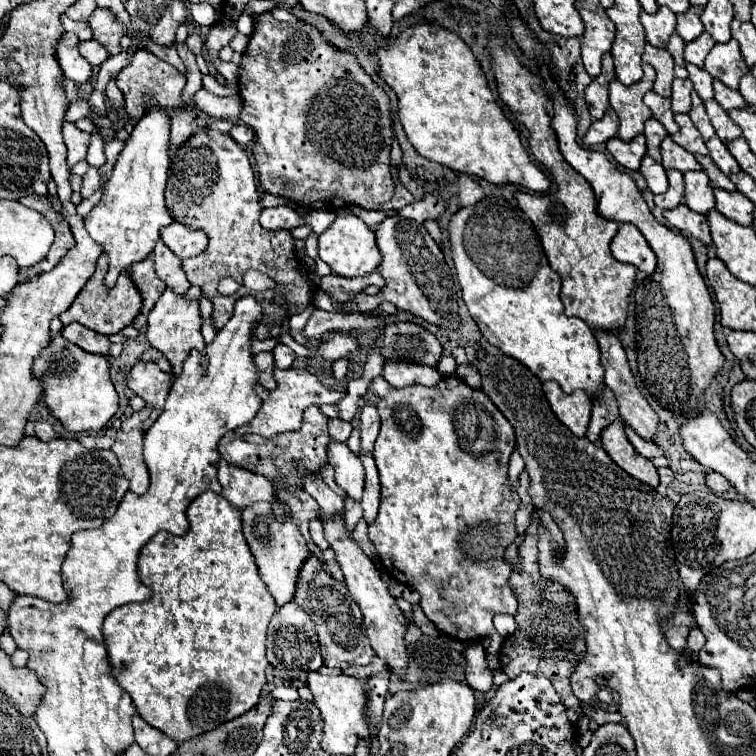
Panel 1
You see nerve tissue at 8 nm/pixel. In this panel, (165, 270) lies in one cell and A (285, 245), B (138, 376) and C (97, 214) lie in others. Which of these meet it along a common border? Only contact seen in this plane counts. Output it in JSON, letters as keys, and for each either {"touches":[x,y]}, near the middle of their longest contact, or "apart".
{"A":{"touches":[184,273]},"B":"apart","C":{"touches":[155,244]}}

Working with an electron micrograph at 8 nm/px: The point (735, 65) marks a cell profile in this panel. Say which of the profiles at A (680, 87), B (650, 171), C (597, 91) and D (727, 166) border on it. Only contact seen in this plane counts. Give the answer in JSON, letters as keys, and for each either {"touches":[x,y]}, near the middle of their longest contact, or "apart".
{"A":"apart","B":"apart","C":"apart","D":"apart"}

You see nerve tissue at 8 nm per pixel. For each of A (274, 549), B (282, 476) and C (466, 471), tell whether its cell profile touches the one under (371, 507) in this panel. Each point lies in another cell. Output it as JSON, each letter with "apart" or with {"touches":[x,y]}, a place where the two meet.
{"A":"apart","B":"apart","C":{"touches":[380,489]}}

